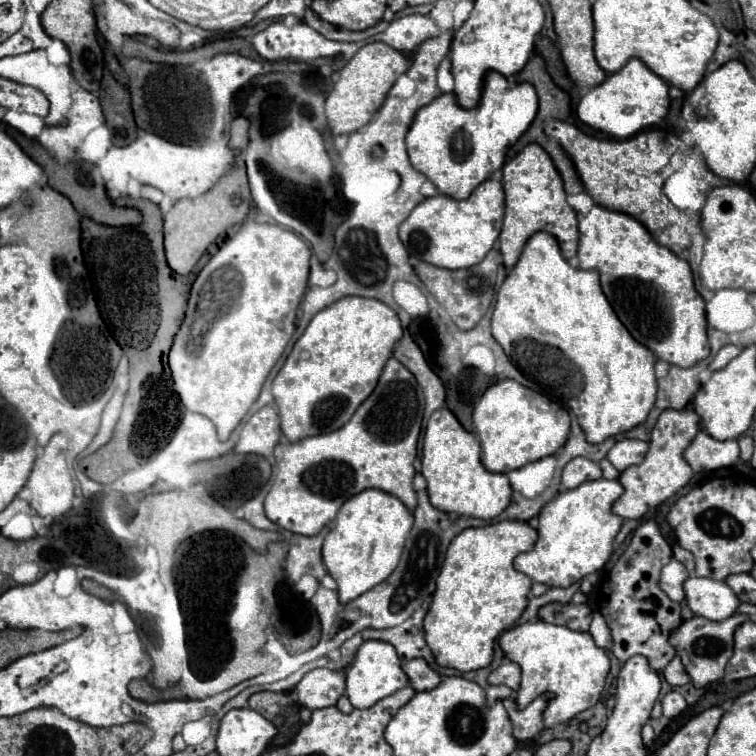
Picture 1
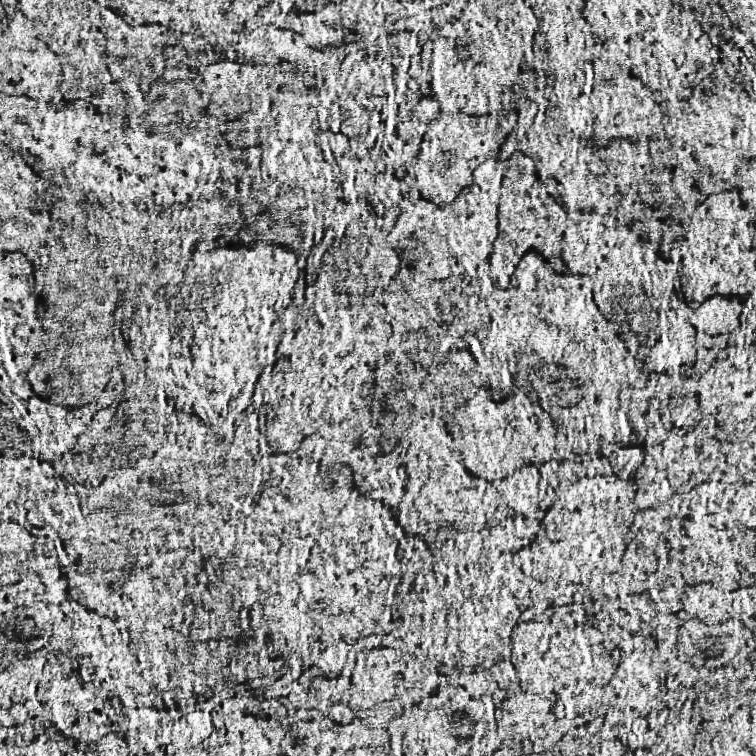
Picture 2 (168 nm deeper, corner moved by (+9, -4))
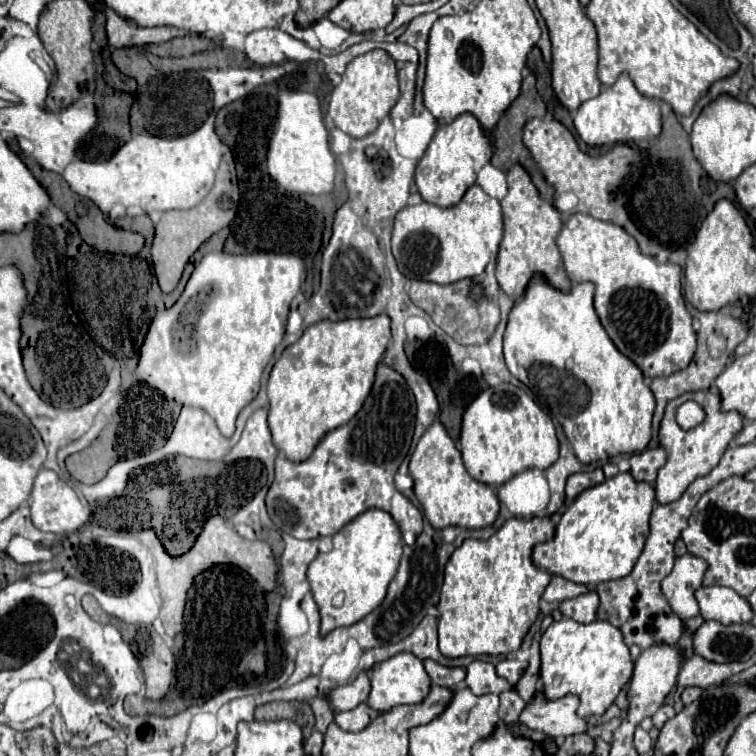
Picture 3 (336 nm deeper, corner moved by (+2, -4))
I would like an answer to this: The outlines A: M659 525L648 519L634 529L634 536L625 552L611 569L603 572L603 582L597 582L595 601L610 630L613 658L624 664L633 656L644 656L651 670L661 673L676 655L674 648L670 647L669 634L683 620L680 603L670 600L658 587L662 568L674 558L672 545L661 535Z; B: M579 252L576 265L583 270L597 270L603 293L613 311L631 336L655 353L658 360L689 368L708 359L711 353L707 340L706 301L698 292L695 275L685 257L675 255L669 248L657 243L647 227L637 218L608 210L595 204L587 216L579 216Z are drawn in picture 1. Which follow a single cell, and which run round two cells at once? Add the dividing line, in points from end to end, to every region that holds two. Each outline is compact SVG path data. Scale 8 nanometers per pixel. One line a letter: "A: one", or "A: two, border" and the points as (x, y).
A: one
B: one

